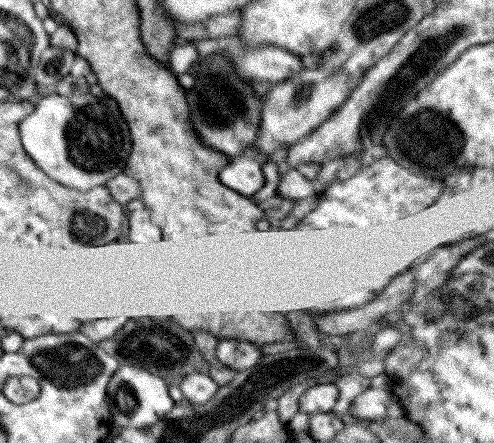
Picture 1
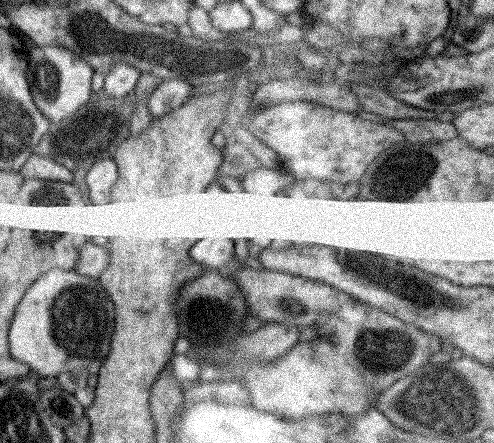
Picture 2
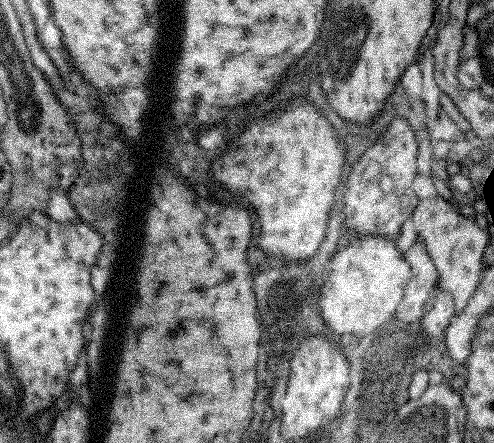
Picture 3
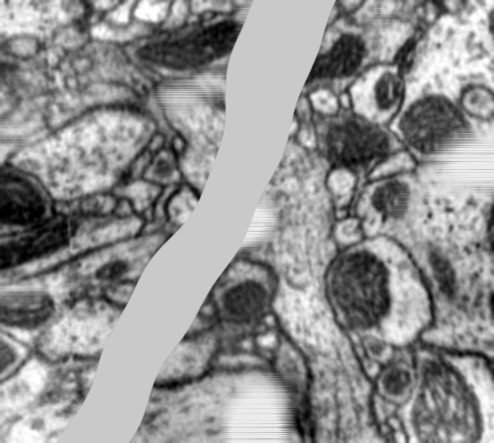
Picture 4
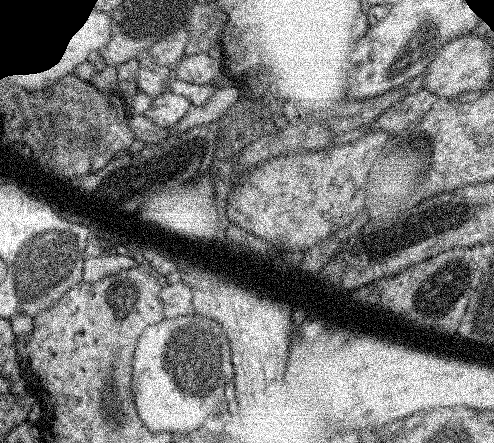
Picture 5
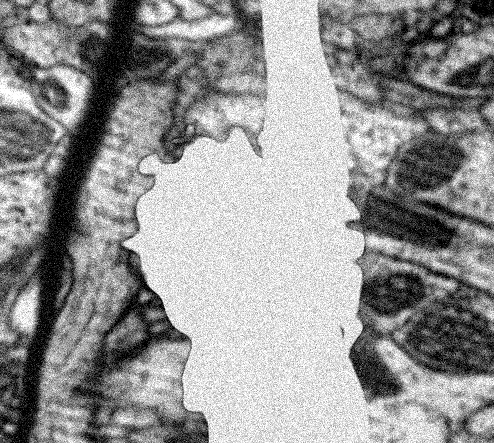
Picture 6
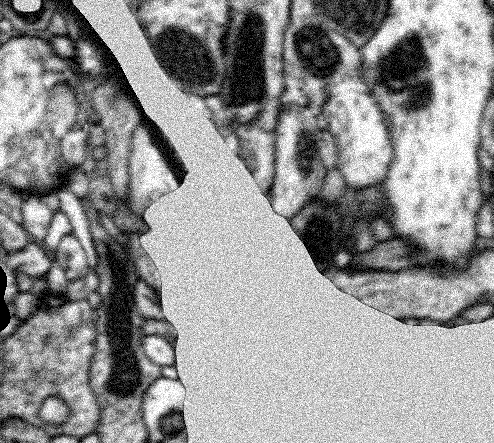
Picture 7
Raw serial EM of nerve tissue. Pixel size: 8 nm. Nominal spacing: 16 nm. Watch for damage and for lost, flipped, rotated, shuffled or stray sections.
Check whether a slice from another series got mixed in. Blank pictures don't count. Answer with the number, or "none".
3

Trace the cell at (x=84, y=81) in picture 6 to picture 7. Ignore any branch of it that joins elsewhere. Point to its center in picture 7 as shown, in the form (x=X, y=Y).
(x=171, y=410)

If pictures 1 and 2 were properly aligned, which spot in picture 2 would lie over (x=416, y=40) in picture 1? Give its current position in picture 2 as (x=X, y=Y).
(x=412, y=310)

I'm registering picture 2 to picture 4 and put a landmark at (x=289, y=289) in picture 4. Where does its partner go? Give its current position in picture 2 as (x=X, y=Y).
(x=155, y=314)

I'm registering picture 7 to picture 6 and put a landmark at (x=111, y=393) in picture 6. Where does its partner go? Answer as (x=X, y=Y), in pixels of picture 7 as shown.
(x=461, y=242)

